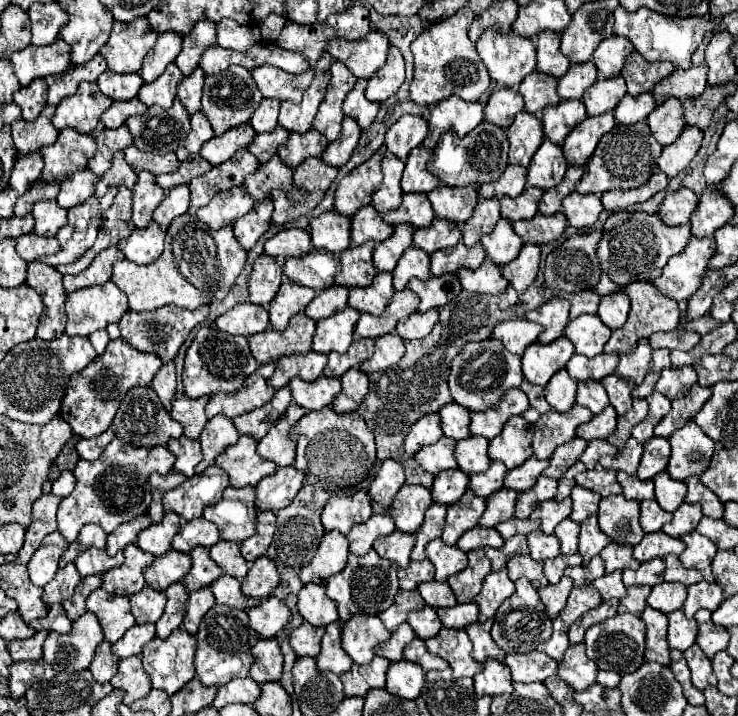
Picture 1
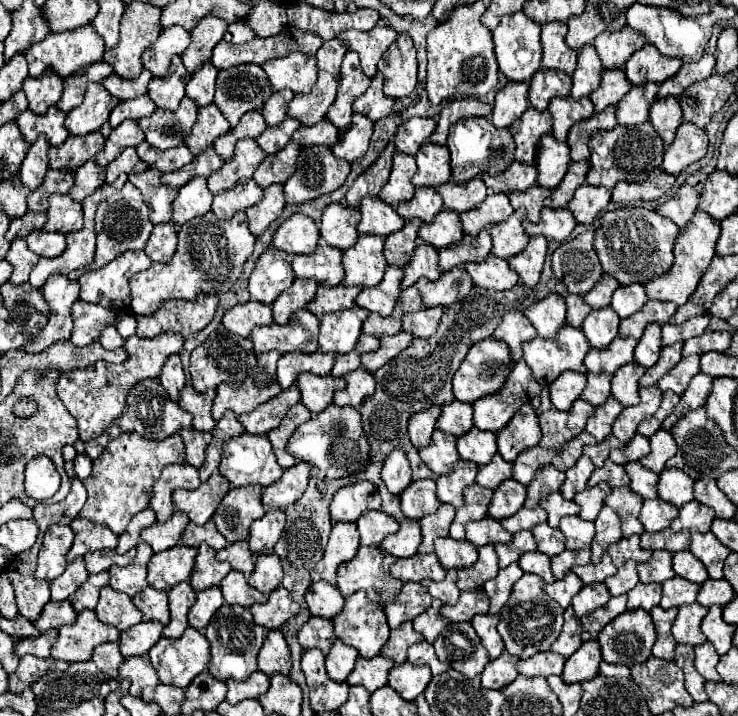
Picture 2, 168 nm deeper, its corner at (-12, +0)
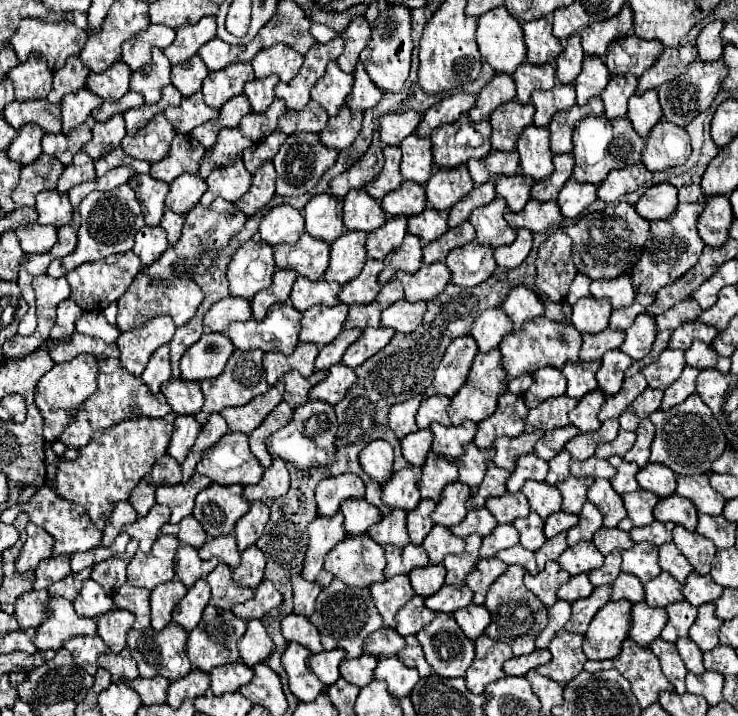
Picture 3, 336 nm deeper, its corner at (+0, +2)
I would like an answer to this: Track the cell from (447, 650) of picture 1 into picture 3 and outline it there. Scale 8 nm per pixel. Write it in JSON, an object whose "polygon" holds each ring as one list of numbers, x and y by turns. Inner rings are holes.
{"polygon":[[452,614,436,618,418,632,426,660,432,670,444,678,464,676,474,658,474,642,464,636]]}

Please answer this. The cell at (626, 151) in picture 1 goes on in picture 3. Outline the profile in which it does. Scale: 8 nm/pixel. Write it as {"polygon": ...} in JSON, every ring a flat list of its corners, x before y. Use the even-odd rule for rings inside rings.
{"polygon":[[588,116,580,120,574,128,574,178,578,182,590,182,594,186,602,184,608,178,608,172,614,168,626,168,642,160,646,140,636,134,628,116,610,120,606,116]]}

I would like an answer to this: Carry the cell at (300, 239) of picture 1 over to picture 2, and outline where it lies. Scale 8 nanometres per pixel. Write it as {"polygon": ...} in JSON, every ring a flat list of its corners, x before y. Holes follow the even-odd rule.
{"polygon":[[292,214,274,232,274,246,288,254,310,254,318,246,318,226,304,214]]}

